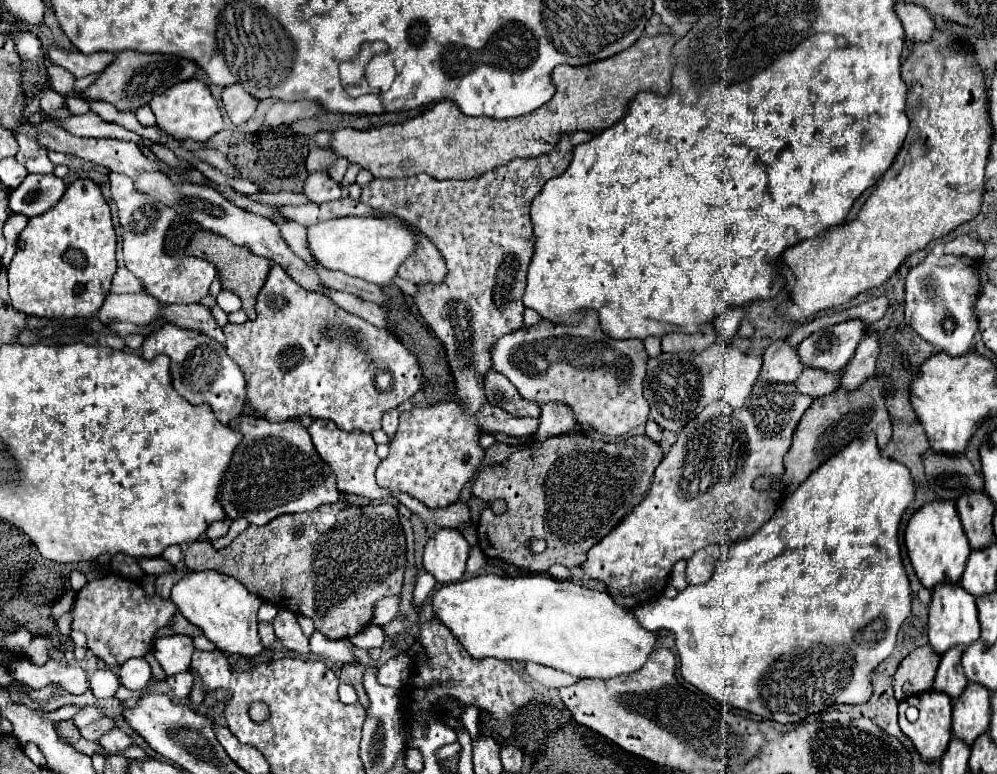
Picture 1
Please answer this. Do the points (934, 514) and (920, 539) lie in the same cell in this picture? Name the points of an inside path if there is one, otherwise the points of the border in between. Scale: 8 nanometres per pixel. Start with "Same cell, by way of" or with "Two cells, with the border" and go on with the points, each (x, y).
Same cell, by way of (926, 527)

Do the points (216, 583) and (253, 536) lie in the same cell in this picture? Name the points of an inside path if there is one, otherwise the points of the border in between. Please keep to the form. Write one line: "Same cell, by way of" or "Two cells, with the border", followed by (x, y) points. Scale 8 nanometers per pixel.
Two cells, with the border (194, 571), (214, 570), (215, 572), (232, 576), (243, 584), (247, 590), (253, 592), (254, 595), (261, 596), (264, 601)

